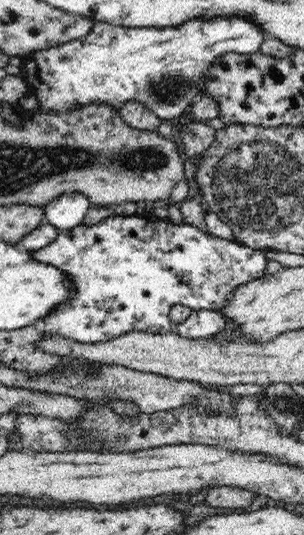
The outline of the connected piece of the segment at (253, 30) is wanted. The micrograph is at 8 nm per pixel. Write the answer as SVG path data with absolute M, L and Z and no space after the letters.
M215 16L213 19L189 19L184 24L164 28L121 27L96 22L82 38L33 53L23 59L22 73L29 91L39 101L42 113L69 113L85 104L111 104L116 111L129 100L135 100L154 111L161 120L186 115L190 105L202 95L204 77L210 63L221 54L259 52L264 40L263 28L245 16Z

